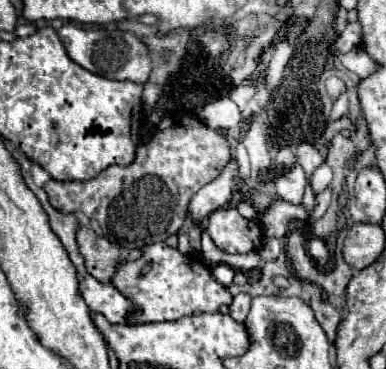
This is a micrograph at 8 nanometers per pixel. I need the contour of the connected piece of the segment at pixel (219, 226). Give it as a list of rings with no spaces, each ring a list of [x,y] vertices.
[[[221,208],[221,210],[215,210],[211,216],[209,216],[209,226],[207,226],[207,232],[211,236],[211,240],[215,242],[215,246],[223,252],[229,252],[229,254],[247,254],[251,250],[257,250],[261,246],[261,228],[255,220],[255,224],[251,224],[251,220],[245,220],[239,216],[237,208]]]

